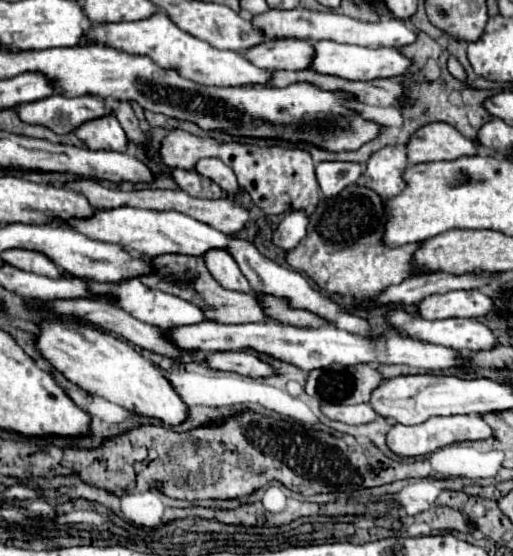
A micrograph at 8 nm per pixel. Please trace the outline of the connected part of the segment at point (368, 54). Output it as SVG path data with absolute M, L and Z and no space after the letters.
M320 40L314 46L318 46L318 58L314 58L312 70L318 74L330 74L344 80L376 80L376 78L398 78L404 76L410 66L414 64L412 58L404 56L398 48L364 48L364 46L350 46L330 40Z

